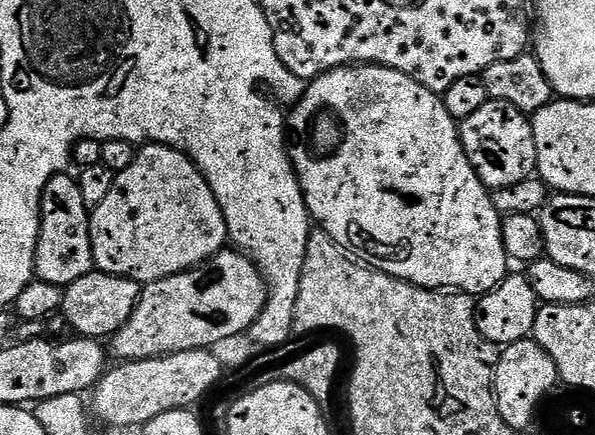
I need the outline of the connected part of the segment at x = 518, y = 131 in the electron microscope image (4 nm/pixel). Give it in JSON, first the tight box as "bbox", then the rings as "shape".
{"bbox":[459,101,536,191],"shape":[[[487,101],[472,116],[466,116],[459,123],[462,148],[482,184],[489,191],[510,188],[522,180],[536,174],[536,149],[534,132],[529,115],[524,114],[514,104]]]}

